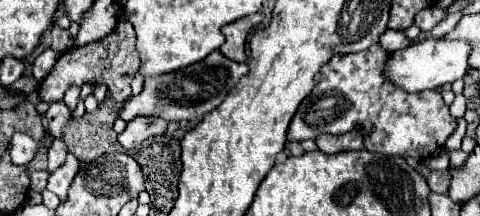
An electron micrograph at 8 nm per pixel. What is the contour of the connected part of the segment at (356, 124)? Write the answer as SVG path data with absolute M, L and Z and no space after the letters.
M376 43L366 51L352 53L352 55L334 55L322 69L318 71L318 85L312 93L300 103L290 127L288 127L288 141L304 141L316 139L320 133L342 135L352 129L360 129L364 133L364 147L372 153L382 155L400 155L400 157L414 157L418 161L430 157L436 149L444 147L446 139L456 129L456 119L448 113L446 103L442 101L440 93L424 91L424 93L404 93L396 89L388 79L384 79L384 65L388 61L388 53Z

